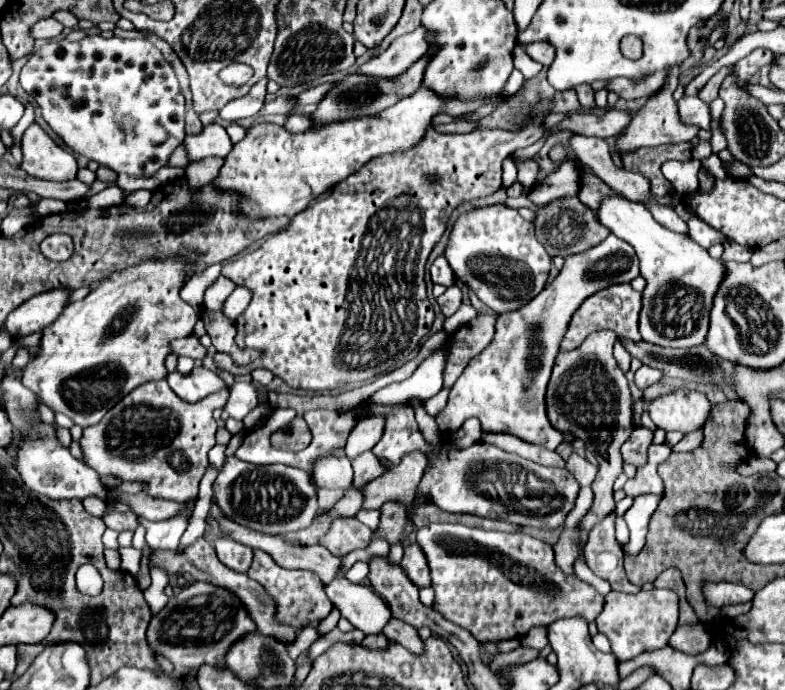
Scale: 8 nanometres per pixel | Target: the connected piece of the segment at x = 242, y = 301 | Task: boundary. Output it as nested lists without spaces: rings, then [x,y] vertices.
[[[236,287],[236,289],[232,291],[232,295],[224,301],[224,307],[222,307],[224,315],[226,315],[228,319],[236,321],[236,317],[248,307],[250,295],[252,295],[252,293],[248,293],[248,289],[244,289],[244,287]]]

